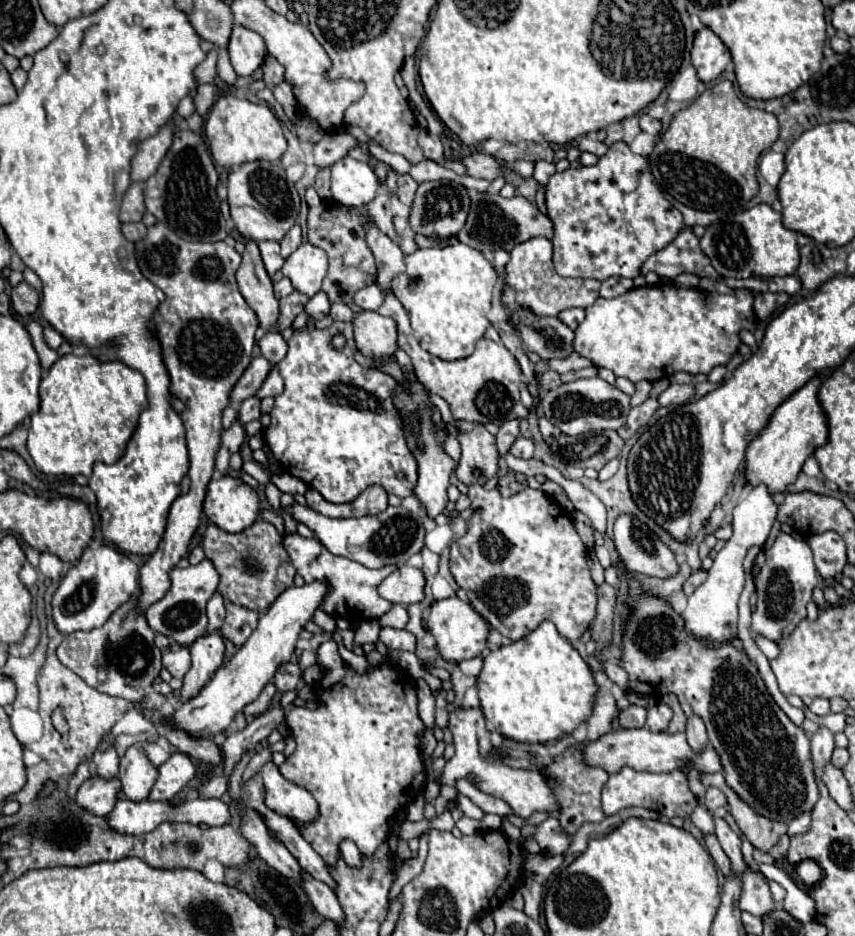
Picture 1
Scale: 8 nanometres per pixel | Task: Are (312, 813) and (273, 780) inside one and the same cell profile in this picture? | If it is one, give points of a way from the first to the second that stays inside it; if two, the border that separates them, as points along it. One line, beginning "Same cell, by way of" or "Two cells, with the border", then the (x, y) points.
Same cell, by way of (286, 801)

